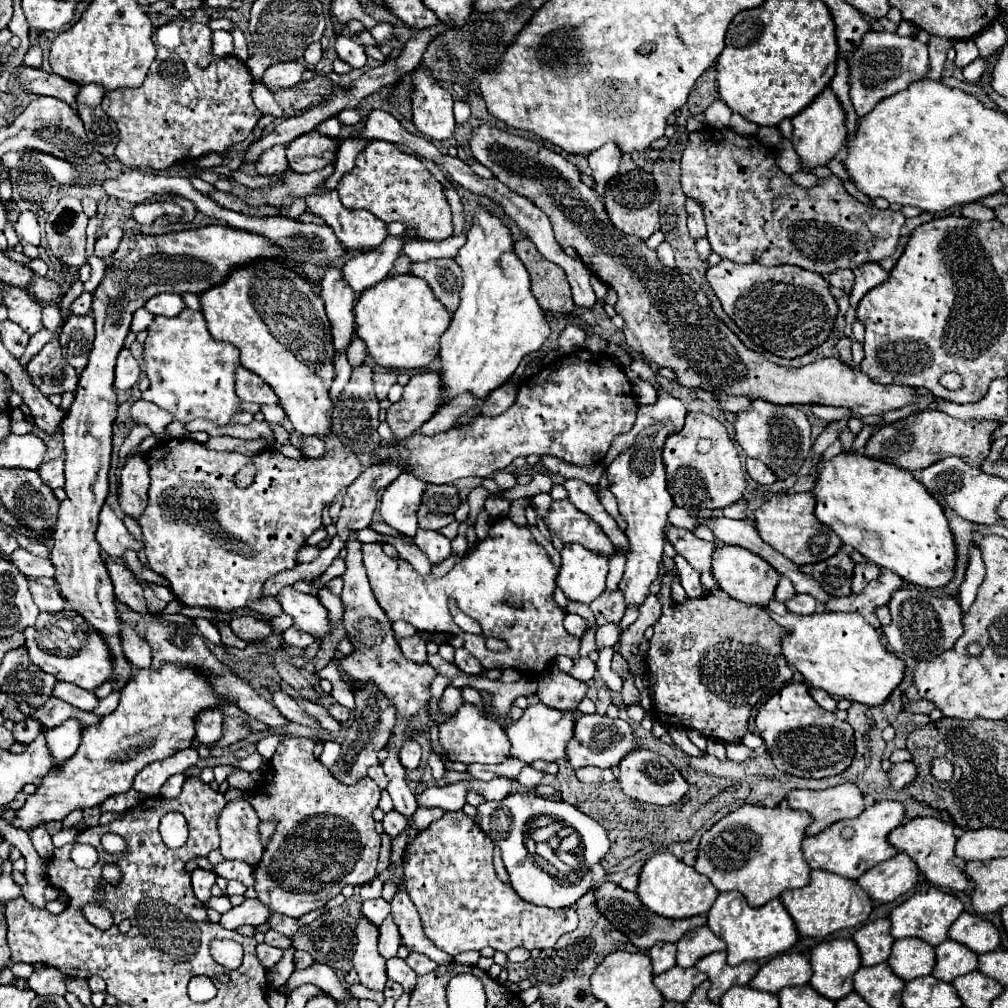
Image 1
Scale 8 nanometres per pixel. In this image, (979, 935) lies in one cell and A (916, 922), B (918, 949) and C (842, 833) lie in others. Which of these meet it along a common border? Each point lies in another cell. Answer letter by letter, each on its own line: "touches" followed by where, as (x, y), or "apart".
A: touches (952, 924)
B: apart
C: apart

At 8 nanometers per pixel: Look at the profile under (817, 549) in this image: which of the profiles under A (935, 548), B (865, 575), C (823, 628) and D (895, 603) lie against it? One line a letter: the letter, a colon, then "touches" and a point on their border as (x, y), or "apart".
A: touches (823, 523)
B: apart
C: apart
D: apart

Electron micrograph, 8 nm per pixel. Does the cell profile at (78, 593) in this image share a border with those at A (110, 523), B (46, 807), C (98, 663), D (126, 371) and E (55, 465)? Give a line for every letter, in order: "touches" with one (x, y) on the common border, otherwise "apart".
A: touches (95, 530)
B: touches (127, 681)
C: touches (108, 649)
D: touches (113, 372)
E: touches (63, 472)

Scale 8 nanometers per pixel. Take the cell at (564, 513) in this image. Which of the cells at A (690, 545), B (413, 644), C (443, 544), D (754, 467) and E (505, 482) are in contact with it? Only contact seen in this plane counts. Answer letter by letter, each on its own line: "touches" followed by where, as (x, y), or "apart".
A: apart
B: apart
C: apart
D: apart
E: apart

